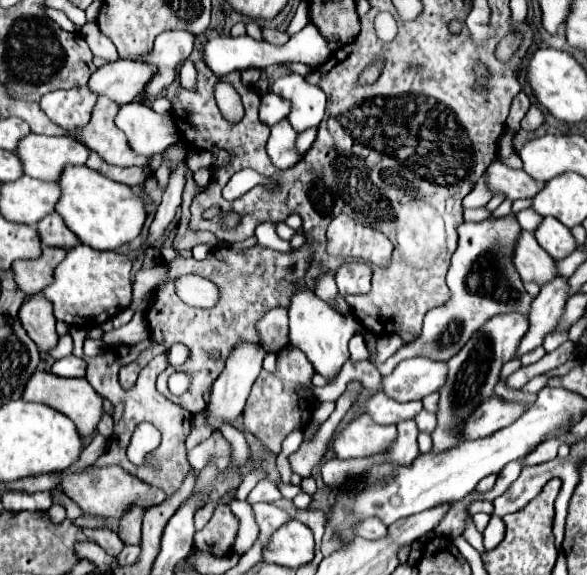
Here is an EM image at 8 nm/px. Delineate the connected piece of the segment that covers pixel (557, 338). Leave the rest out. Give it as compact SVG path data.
M549 333L549 335L545 337L545 341L543 341L543 347L545 347L547 353L551 353L551 351L555 351L559 345L563 345L565 341L567 341L567 333Z

